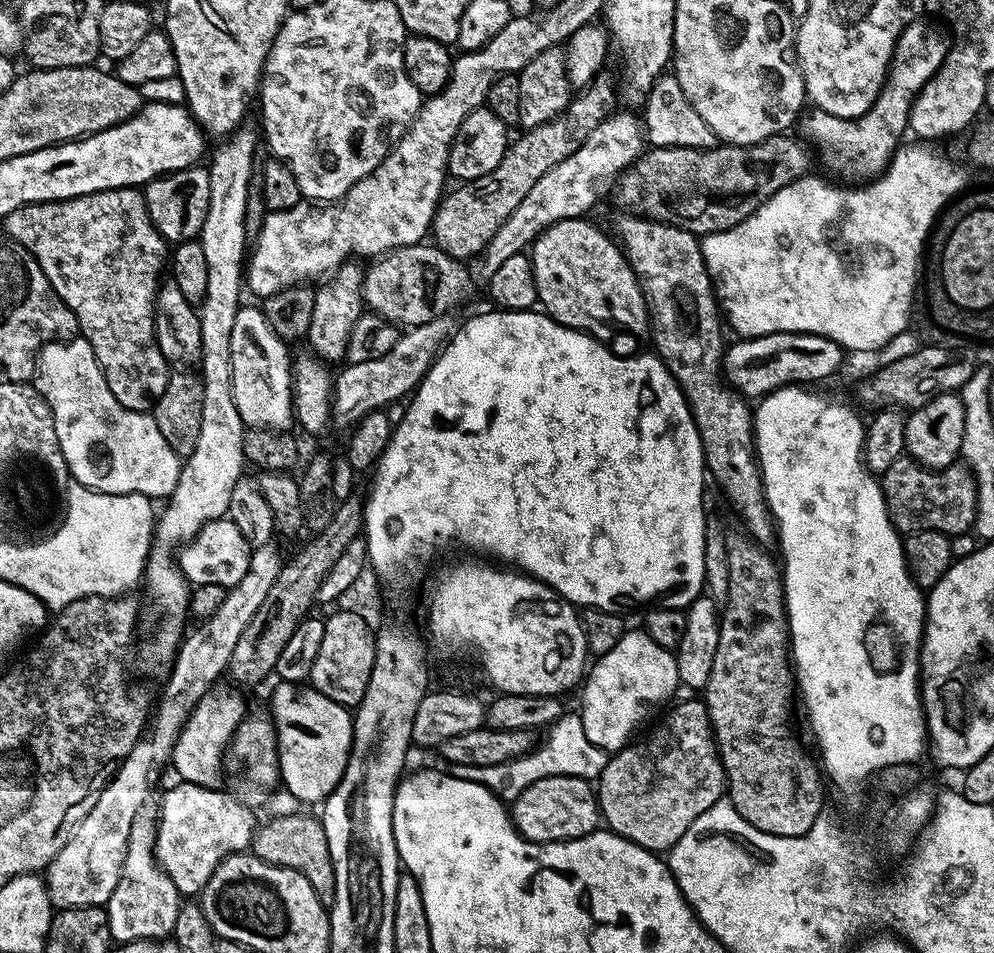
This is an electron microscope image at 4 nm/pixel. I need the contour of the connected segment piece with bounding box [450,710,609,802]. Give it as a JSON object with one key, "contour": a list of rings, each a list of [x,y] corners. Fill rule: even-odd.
{"contour":[[[572,710],[565,711],[556,723],[547,729],[544,741],[539,741],[525,756],[514,758],[510,762],[502,762],[498,766],[451,766],[454,778],[466,778],[466,782],[478,782],[486,786],[494,795],[505,802],[511,802],[534,782],[551,776],[573,776],[589,782],[595,781],[601,770],[608,765],[609,753],[594,745],[586,738],[580,714]]]}

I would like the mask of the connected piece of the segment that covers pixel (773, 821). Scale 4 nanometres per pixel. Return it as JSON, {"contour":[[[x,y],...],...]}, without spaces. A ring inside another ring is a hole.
{"contour":[[[737,530],[729,531],[726,536],[726,550],[730,554],[730,590],[726,602],[720,612],[720,633],[718,634],[718,650],[714,650],[714,667],[710,670],[710,678],[702,690],[704,705],[708,707],[708,720],[712,724],[712,736],[716,740],[716,753],[724,767],[724,783],[726,785],[727,799],[731,800],[734,810],[750,822],[750,826],[758,826],[766,834],[775,836],[804,836],[821,819],[820,811],[824,808],[824,788],[826,780],[822,769],[815,759],[812,760],[796,745],[792,732],[788,729],[788,715],[792,712],[794,704],[794,673],[790,663],[790,645],[788,643],[788,616],[784,613],[784,586],[782,583],[782,568],[768,553],[769,549],[763,544],[757,544],[747,532]]]}

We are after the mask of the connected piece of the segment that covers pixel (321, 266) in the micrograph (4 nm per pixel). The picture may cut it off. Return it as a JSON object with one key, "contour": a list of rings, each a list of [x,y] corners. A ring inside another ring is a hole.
{"contour":[[[387,157],[366,178],[354,182],[354,186],[350,186],[350,190],[346,190],[346,194],[340,200],[321,204],[316,202],[301,202],[295,204],[290,210],[269,212],[262,222],[262,230],[254,237],[254,243],[260,248],[260,284],[268,284],[268,296],[270,294],[278,294],[278,290],[295,288],[303,285],[305,282],[319,281],[321,278],[327,277],[329,274],[335,272],[337,268],[341,268],[342,265],[349,263],[353,258],[360,258],[356,256],[379,258],[386,252],[393,252],[396,248],[405,248],[411,244],[419,244],[429,235],[436,208],[440,205],[445,192],[446,178],[392,178],[392,159]]]}

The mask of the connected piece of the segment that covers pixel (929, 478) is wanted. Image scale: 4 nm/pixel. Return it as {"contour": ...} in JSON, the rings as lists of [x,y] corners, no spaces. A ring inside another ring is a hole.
{"contour":[[[905,454],[893,462],[880,477],[880,488],[886,498],[888,513],[897,532],[938,530],[950,537],[971,533],[976,522],[978,490],[976,479],[967,464],[957,462],[948,468],[923,468],[917,460]]]}

